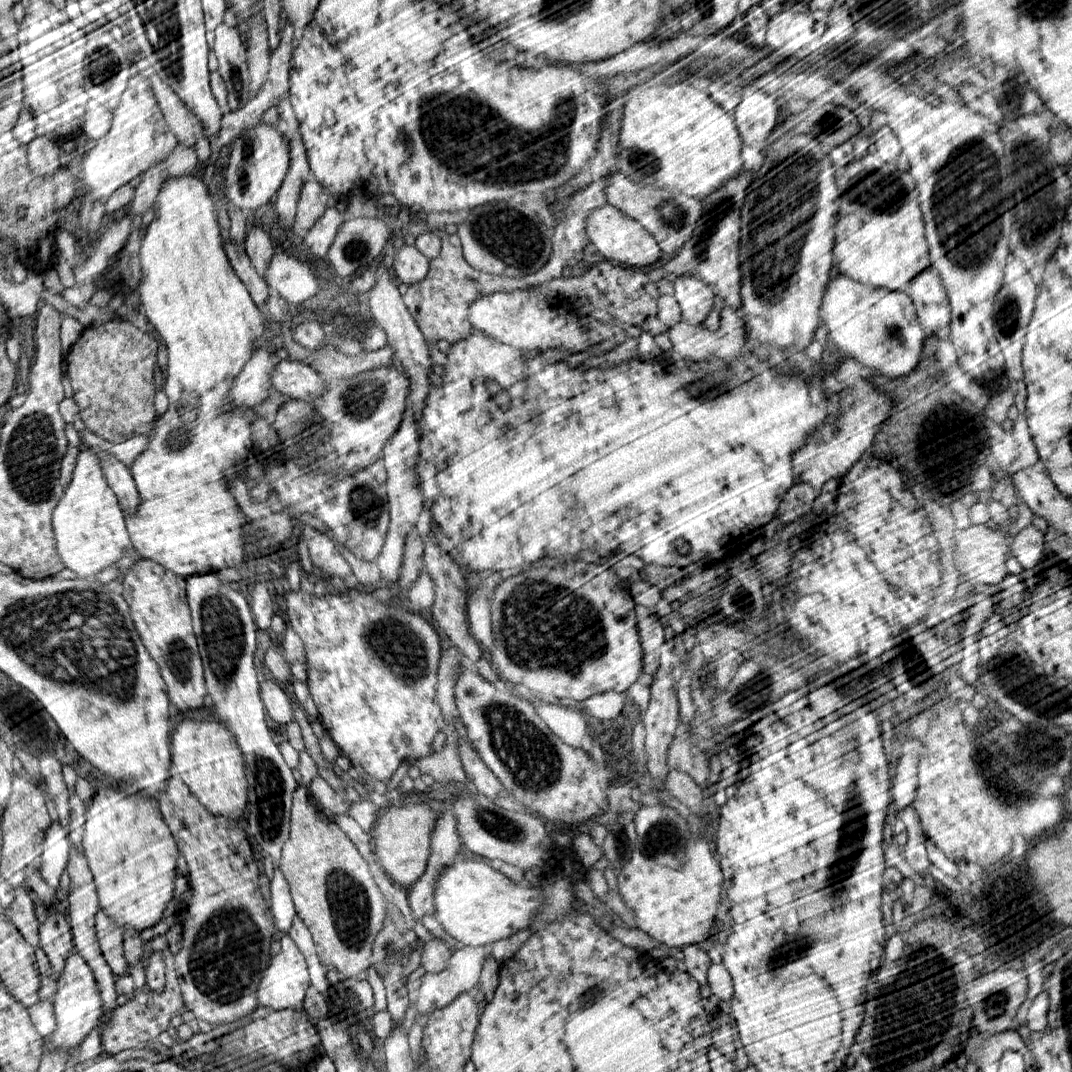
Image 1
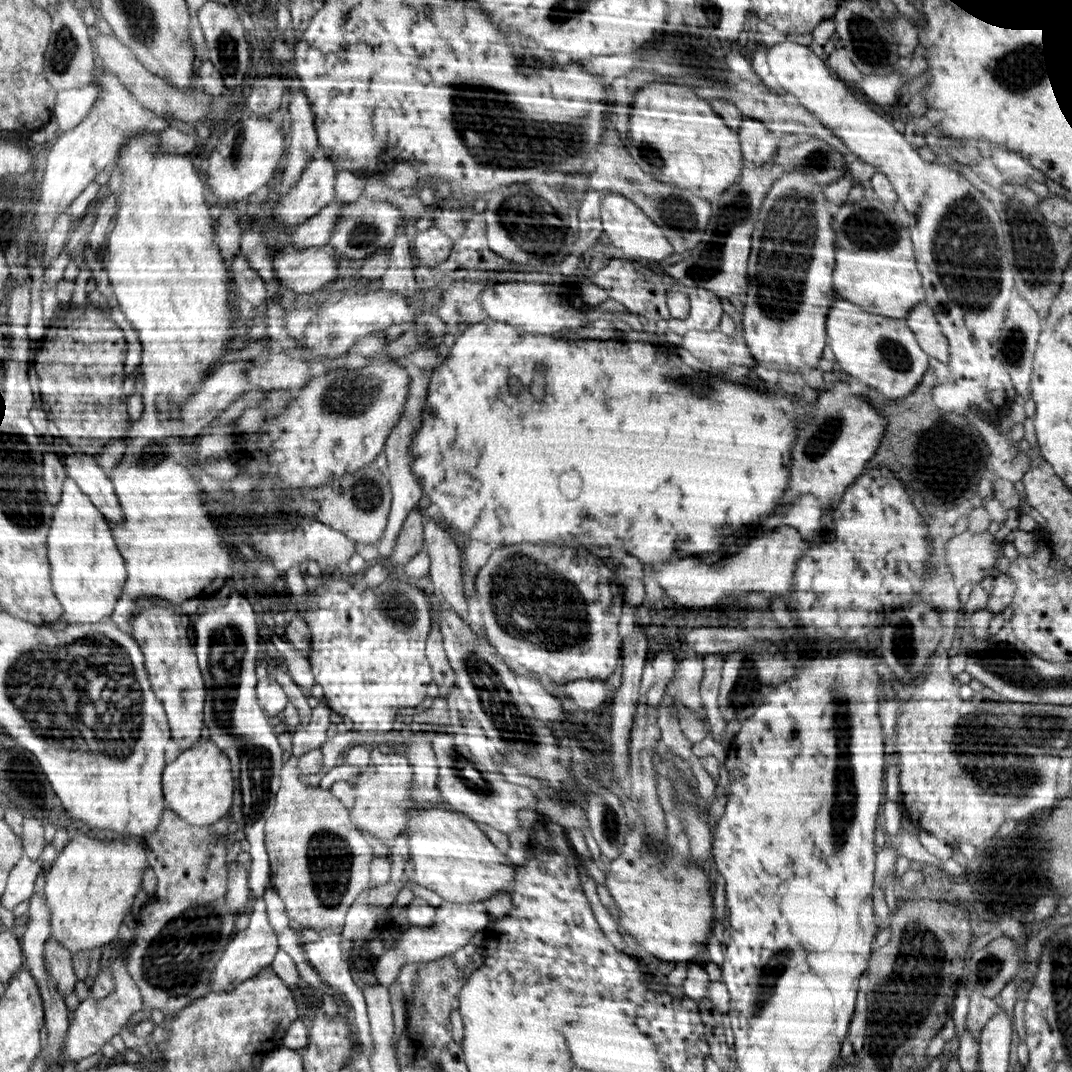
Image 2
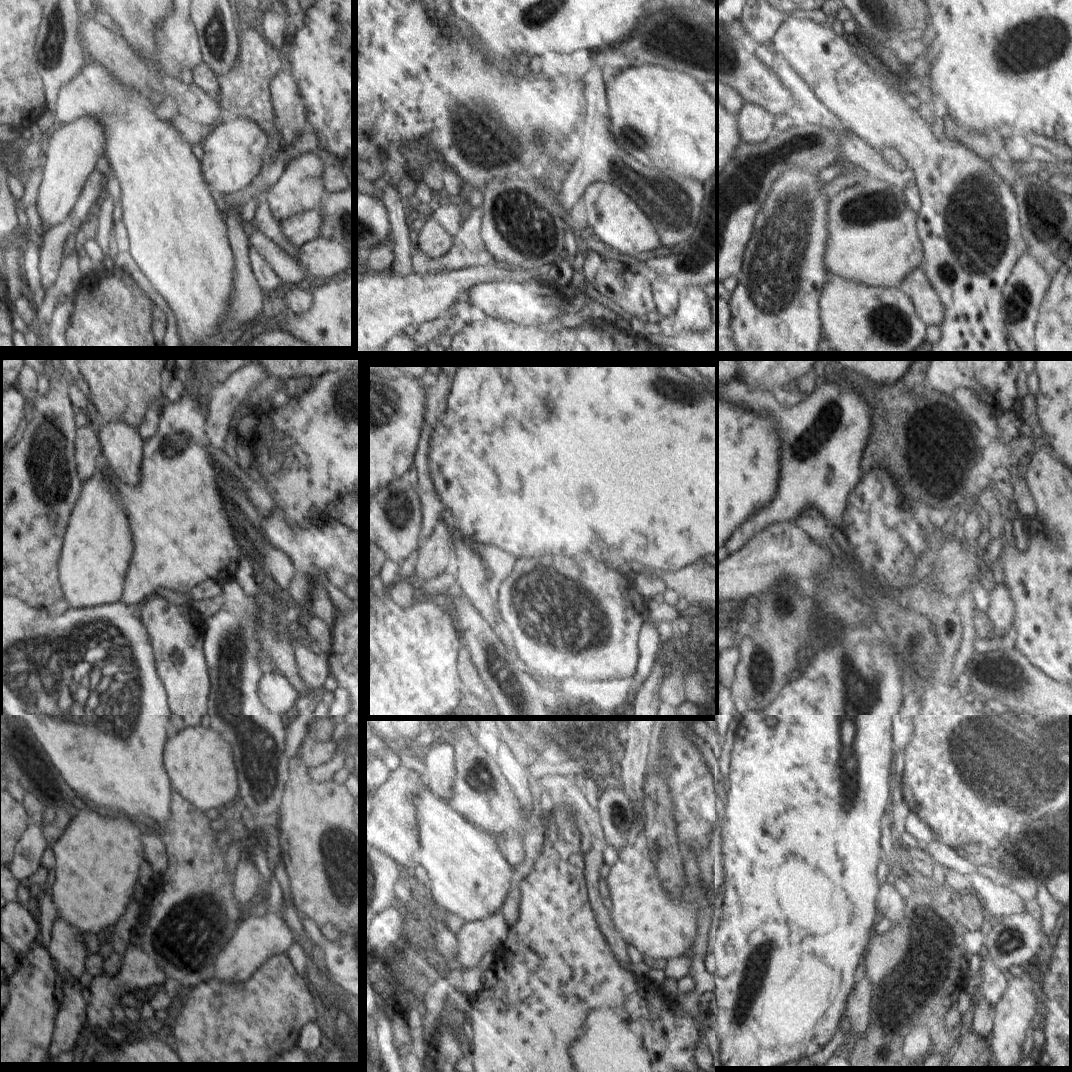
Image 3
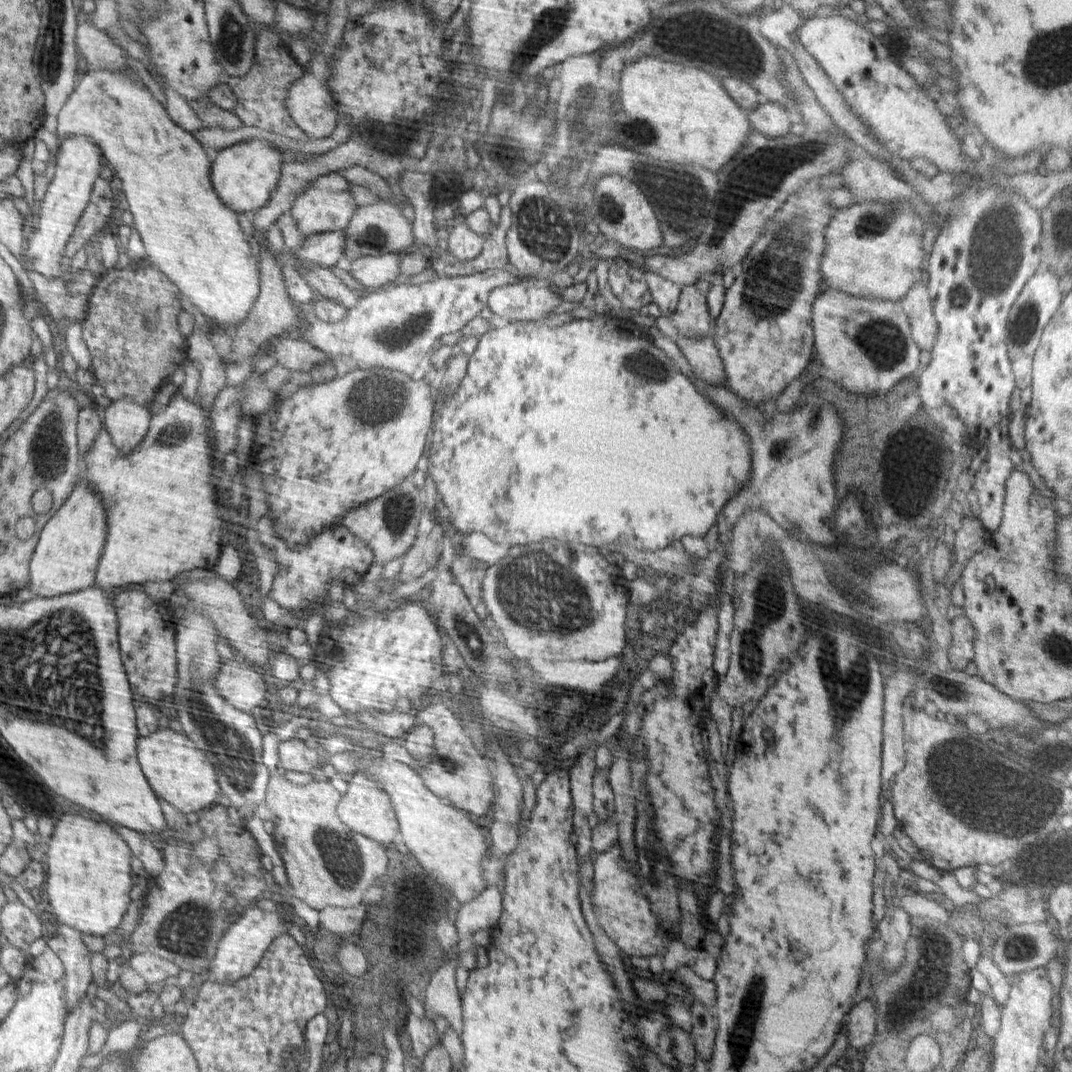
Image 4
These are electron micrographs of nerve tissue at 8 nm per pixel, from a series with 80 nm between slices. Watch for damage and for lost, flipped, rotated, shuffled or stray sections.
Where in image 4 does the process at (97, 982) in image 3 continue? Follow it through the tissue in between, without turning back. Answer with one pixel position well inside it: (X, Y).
(153, 967)

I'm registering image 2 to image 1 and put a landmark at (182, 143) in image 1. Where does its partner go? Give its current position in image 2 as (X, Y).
(162, 132)

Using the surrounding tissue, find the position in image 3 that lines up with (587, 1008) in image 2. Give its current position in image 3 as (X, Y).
(585, 1014)

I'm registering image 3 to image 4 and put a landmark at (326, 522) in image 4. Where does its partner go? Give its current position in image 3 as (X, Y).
(323, 523)

